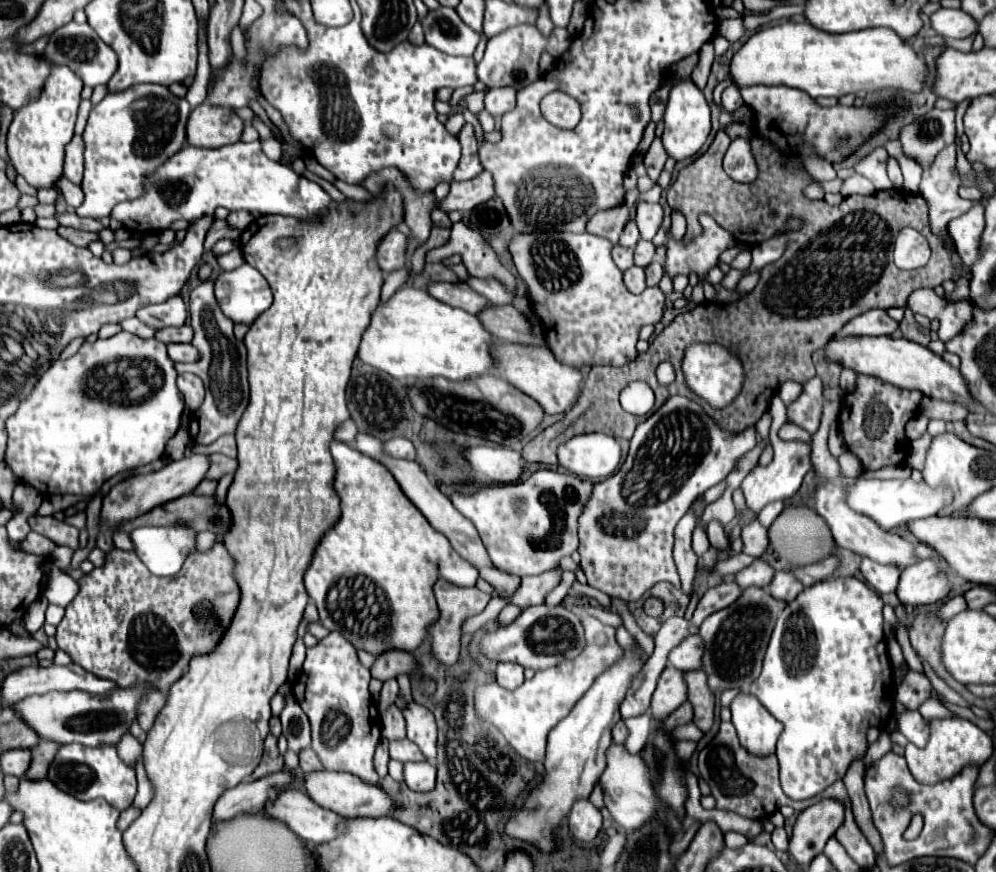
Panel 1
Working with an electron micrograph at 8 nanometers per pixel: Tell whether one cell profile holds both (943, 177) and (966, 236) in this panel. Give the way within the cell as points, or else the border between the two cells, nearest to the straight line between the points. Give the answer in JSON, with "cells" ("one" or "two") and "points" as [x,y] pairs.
{"cells":"two","points":[[949,239],[947,234],[948,223],[952,219],[967,213],[967,210],[970,210],[971,206],[974,206],[976,202]]}

